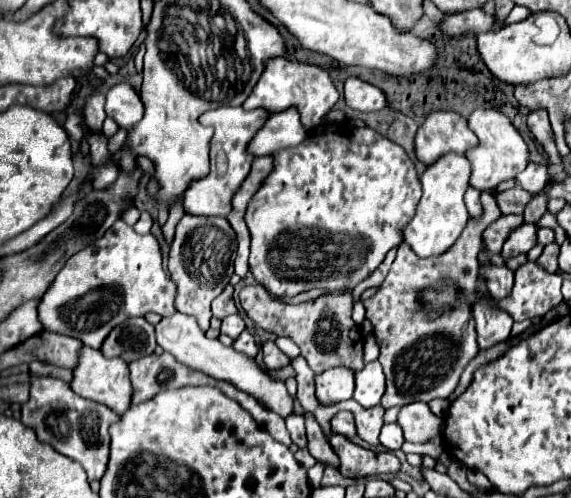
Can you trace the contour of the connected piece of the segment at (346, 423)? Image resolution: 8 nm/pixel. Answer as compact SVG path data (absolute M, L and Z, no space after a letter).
M337 412L331 420L331 430L337 434L343 434L347 438L355 438L357 430L355 430L355 420L351 412Z

